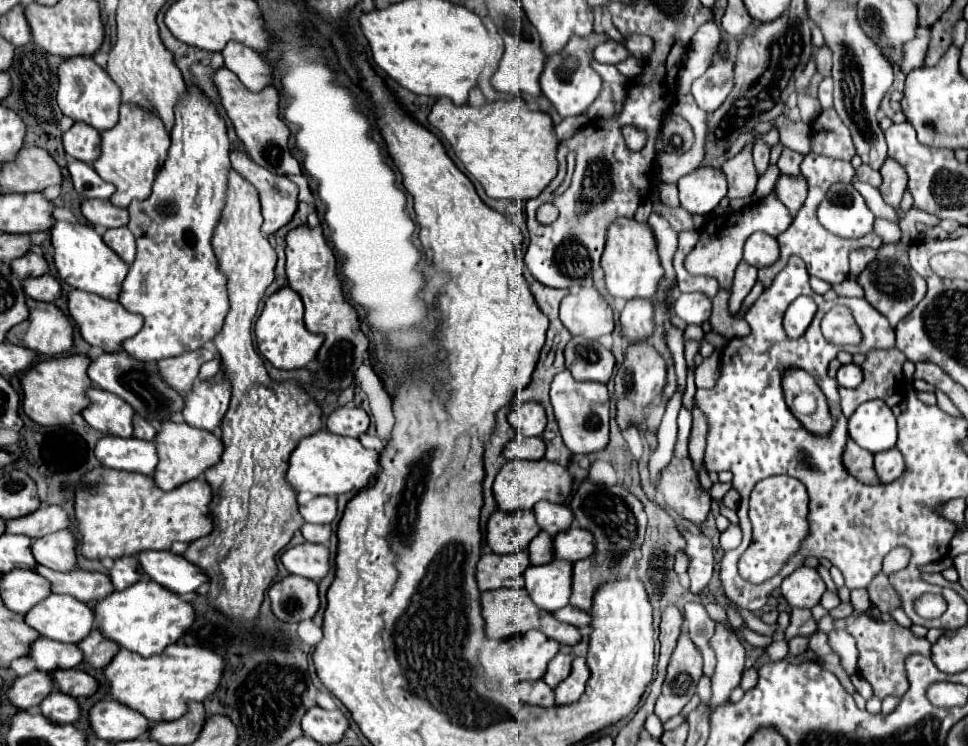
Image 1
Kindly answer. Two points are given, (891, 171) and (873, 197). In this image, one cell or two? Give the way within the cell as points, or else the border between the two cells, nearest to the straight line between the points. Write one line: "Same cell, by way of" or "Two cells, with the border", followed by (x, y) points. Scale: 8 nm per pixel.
Two cells, with the border (879, 189), (881, 191), (881, 196), (883, 196), (883, 200), (886, 203), (889, 203), (894, 209), (897, 209), (898, 217), (900, 217), (901, 220)

